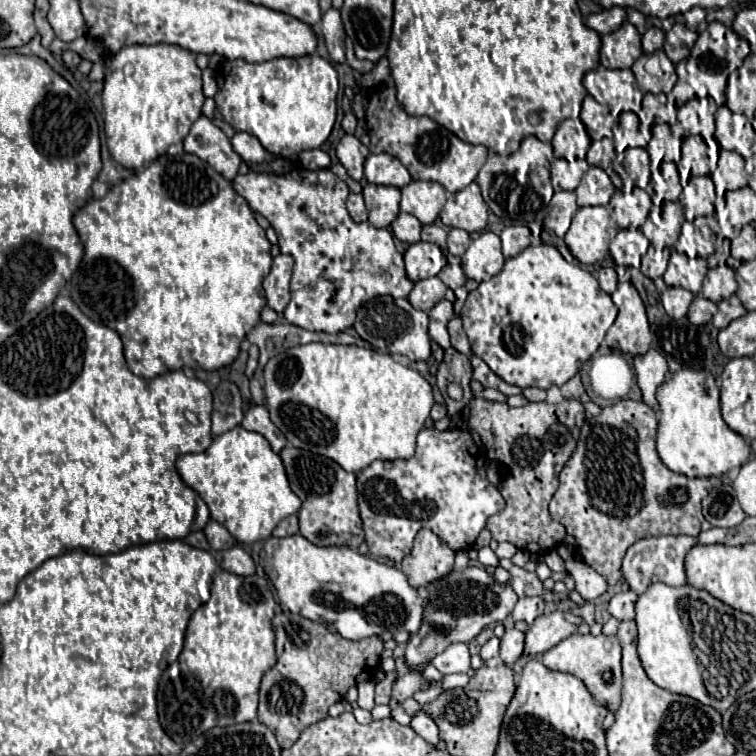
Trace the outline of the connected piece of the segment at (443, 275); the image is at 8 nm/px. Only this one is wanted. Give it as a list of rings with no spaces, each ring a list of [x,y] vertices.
[[[444,250],[443,253],[447,259],[447,264],[440,271],[439,278],[441,278],[449,288],[453,288],[453,290],[464,286],[467,278],[461,266],[461,259],[449,254],[447,250]]]

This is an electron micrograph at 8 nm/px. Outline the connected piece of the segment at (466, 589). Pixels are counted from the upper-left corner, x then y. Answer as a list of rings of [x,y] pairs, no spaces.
[[[469,566],[463,572],[451,572],[449,576],[431,582],[427,586],[427,608],[423,624],[407,642],[407,664],[417,670],[421,662],[429,662],[433,656],[441,654],[451,642],[471,642],[485,626],[503,622],[505,616],[517,604],[517,594],[509,584],[497,584],[485,568]]]

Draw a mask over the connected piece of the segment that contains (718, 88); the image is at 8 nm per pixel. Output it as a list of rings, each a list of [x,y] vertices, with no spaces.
[[[711,22],[707,26],[705,32],[699,34],[699,40],[695,42],[693,50],[691,50],[691,58],[695,60],[697,68],[699,68],[699,76],[701,82],[707,86],[709,96],[717,102],[717,106],[725,104],[725,86],[727,86],[727,76],[737,70],[743,64],[743,58],[749,54],[749,44],[739,38],[731,28],[723,26],[721,22]]]

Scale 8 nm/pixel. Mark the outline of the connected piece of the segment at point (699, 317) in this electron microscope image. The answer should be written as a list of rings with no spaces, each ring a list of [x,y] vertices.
[[[695,296],[695,300],[693,300],[691,306],[689,306],[687,318],[689,318],[691,324],[701,326],[701,324],[711,322],[711,318],[713,318],[715,312],[717,312],[717,306],[715,306],[713,302],[709,302],[709,300],[703,298],[703,296]]]

